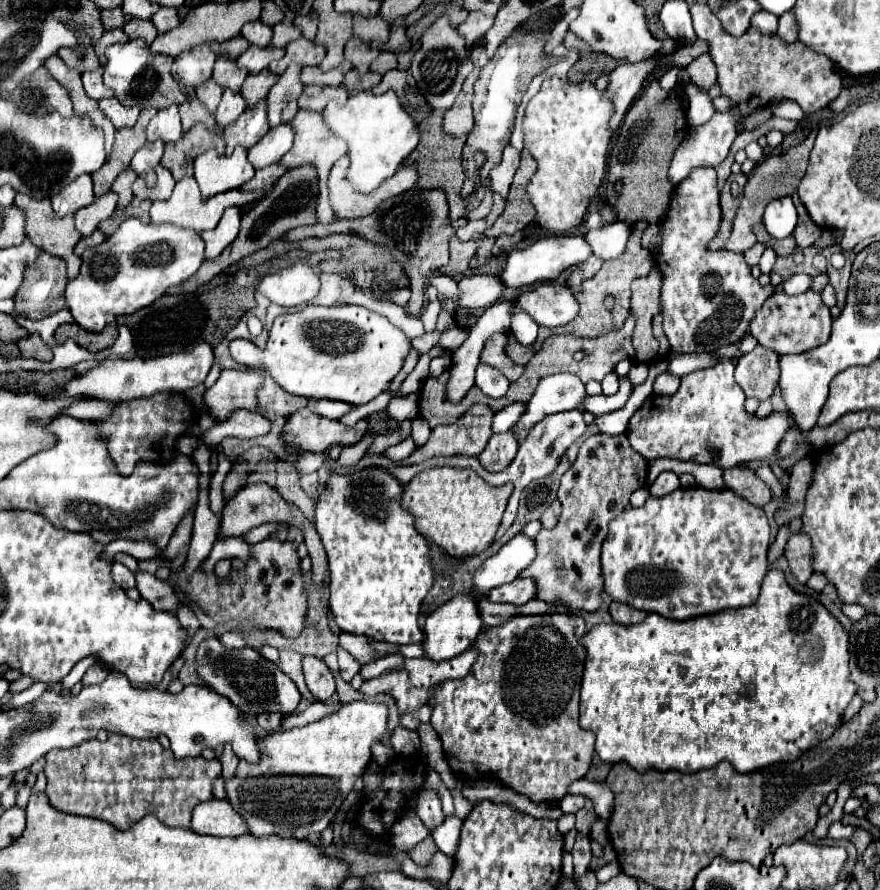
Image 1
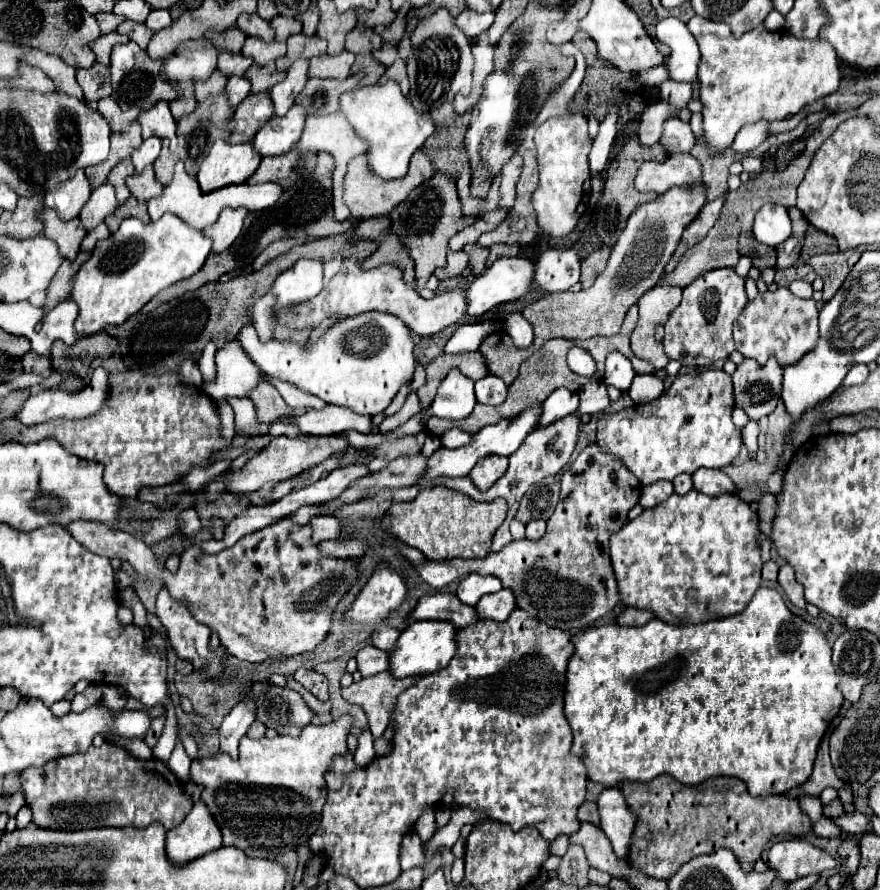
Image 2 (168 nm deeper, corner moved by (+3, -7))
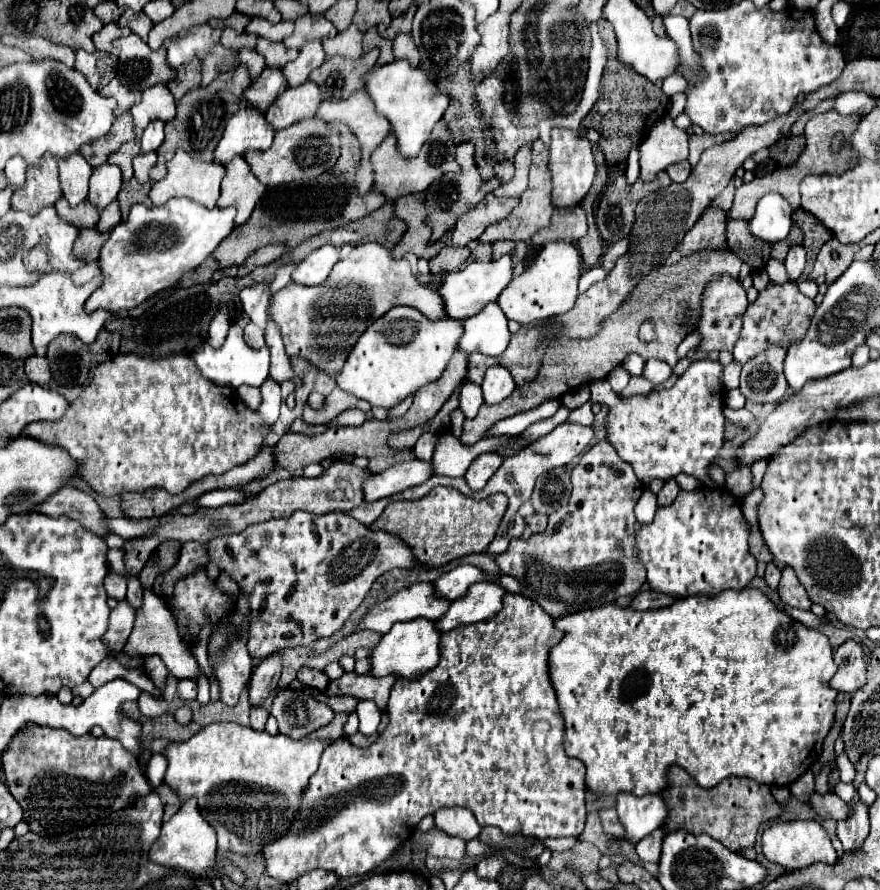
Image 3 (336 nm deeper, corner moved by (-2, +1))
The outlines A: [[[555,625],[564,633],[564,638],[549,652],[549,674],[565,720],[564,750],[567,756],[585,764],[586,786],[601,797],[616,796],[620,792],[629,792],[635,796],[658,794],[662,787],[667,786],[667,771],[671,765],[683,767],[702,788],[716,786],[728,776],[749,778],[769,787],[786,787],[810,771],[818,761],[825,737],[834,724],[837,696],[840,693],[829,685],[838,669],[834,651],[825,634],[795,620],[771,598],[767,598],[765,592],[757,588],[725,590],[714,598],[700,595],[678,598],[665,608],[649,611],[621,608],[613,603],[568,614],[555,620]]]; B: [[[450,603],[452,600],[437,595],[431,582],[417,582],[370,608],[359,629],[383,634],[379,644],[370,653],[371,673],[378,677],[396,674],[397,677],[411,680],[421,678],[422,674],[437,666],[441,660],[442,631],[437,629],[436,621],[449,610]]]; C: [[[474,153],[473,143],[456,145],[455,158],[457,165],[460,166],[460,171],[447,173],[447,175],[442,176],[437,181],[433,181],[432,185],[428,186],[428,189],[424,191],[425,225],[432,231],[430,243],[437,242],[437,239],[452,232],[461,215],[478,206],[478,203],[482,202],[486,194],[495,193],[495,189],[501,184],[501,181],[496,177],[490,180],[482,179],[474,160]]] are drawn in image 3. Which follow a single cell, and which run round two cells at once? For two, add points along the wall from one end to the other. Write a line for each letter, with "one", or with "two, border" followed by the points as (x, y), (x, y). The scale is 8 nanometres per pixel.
A: one
B: two, border (435, 621), (426, 617), (415, 617), (407, 621), (399, 621), (384, 635)
C: one

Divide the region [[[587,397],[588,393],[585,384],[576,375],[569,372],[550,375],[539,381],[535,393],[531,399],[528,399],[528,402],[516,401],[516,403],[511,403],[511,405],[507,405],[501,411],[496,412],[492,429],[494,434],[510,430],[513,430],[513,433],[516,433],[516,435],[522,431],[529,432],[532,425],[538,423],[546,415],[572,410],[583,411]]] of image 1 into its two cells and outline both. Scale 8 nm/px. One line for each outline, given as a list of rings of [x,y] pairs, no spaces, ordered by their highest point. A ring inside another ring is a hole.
[[[565,372],[541,379],[535,393],[528,399],[527,411],[513,427],[513,433],[529,432],[532,425],[546,415],[564,411],[582,410],[588,393],[585,384],[576,375]]]
[[[516,401],[496,412],[492,423],[494,434],[512,430],[516,423],[520,423],[525,411],[527,411],[527,402]]]

